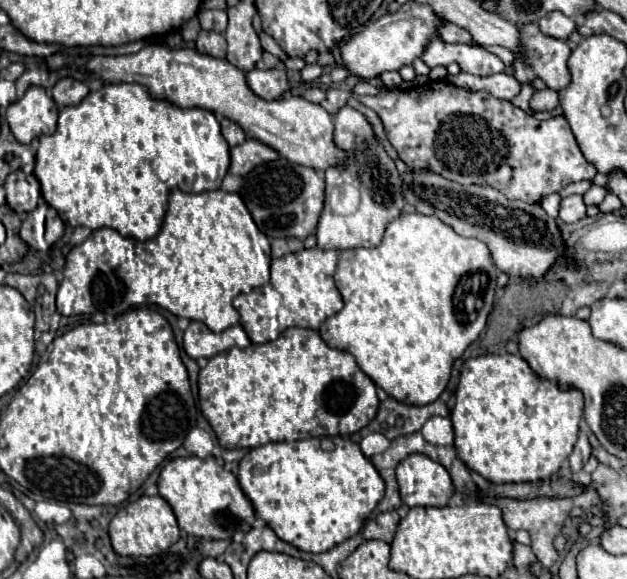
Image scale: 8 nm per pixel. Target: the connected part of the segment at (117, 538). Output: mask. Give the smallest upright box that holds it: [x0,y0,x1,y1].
[110,495,180,557]

